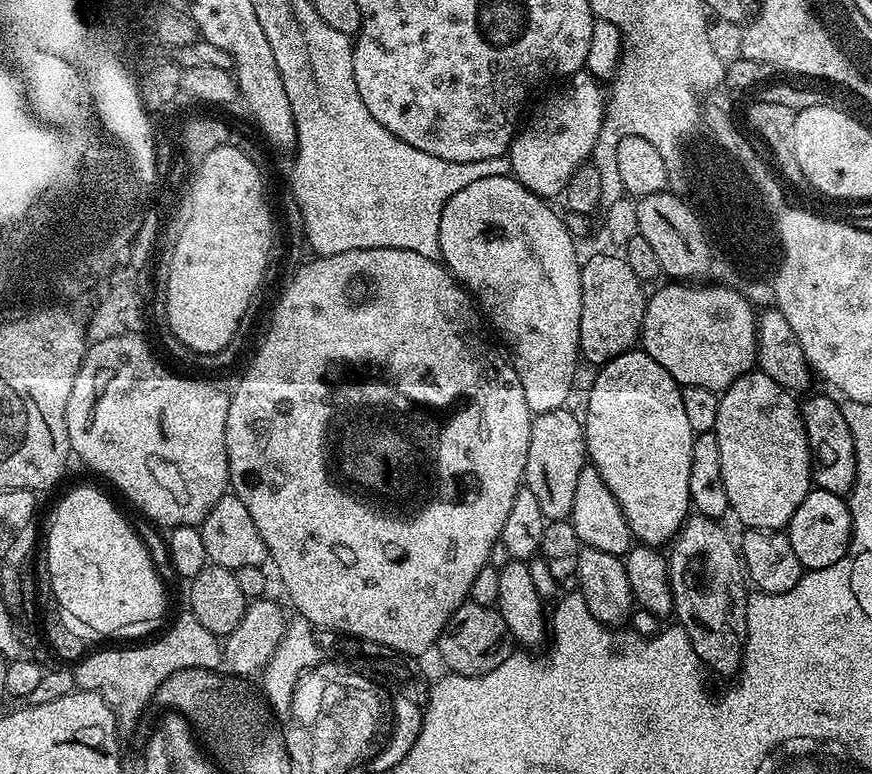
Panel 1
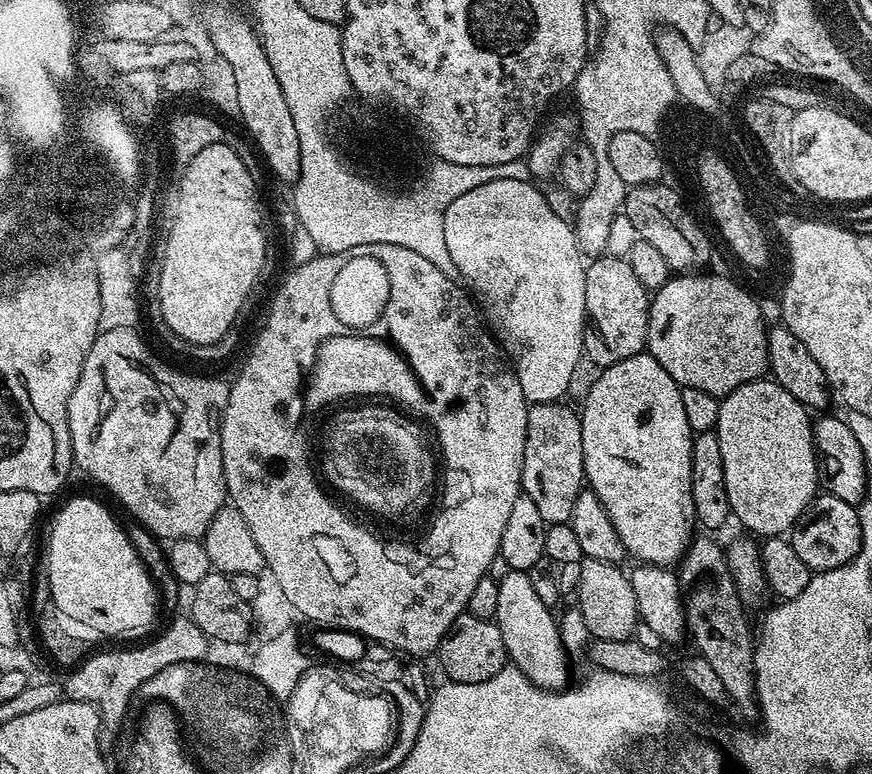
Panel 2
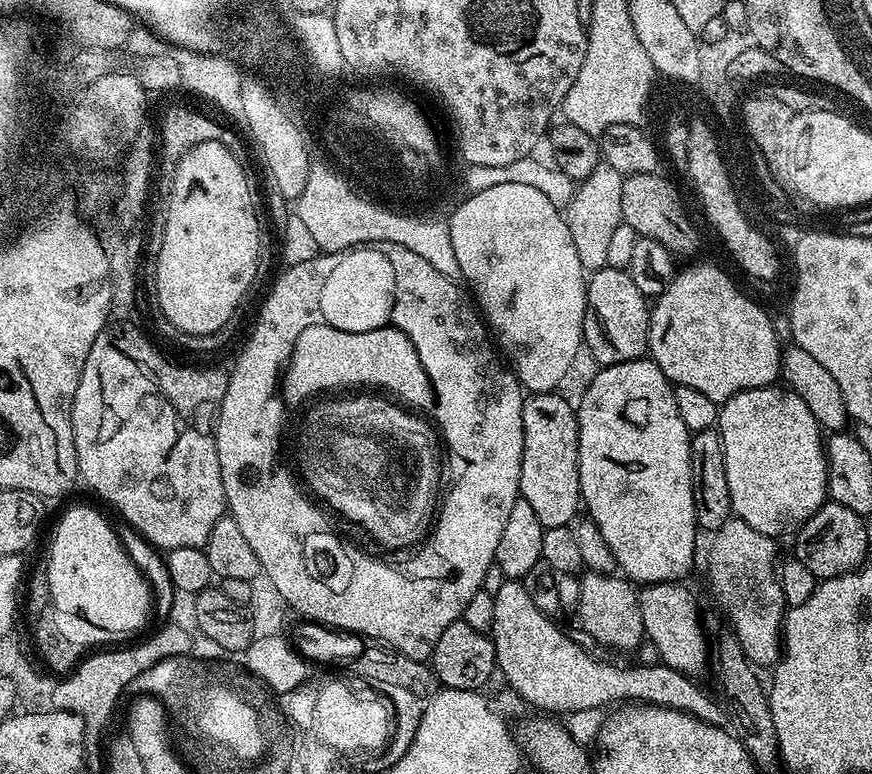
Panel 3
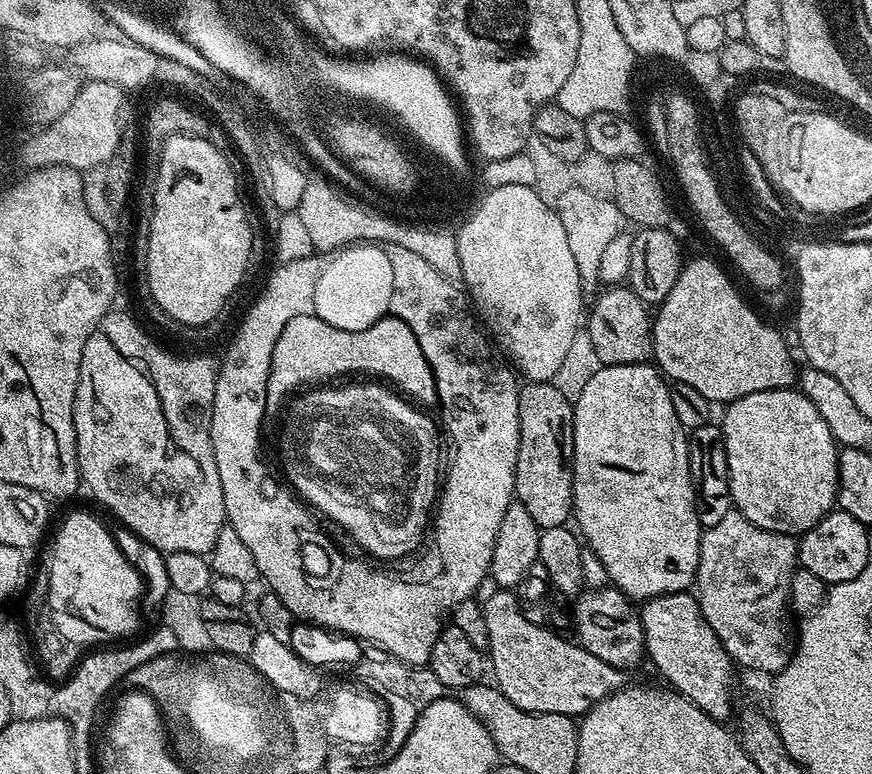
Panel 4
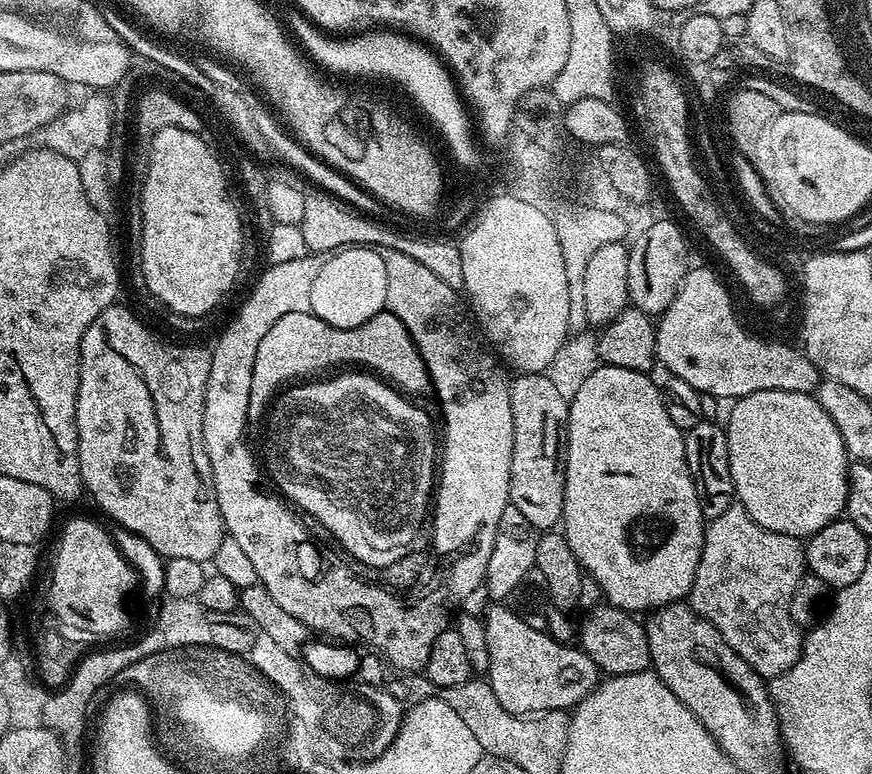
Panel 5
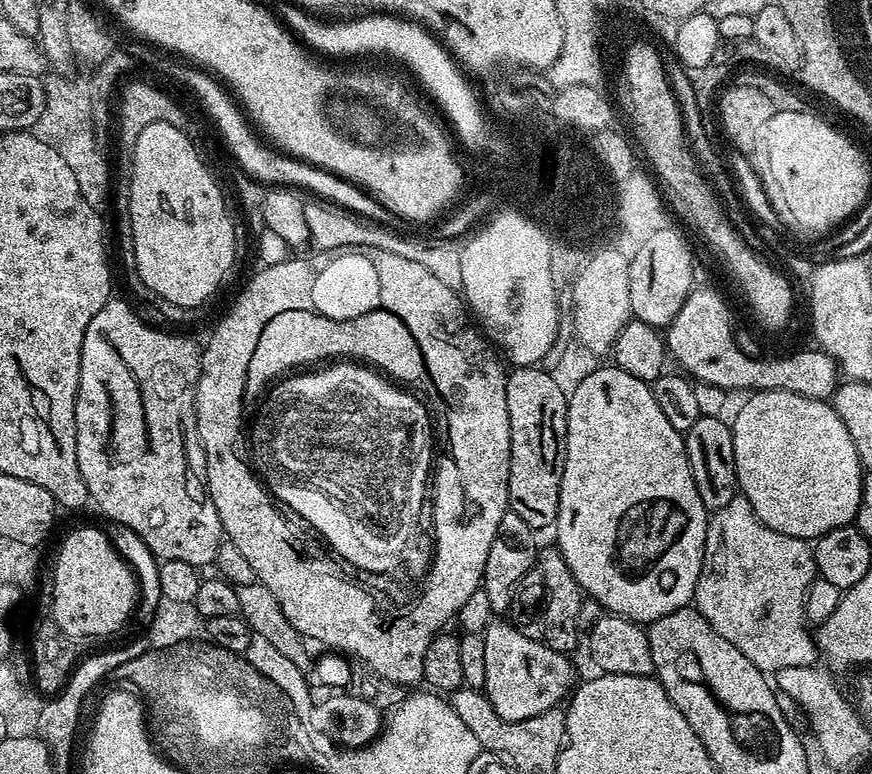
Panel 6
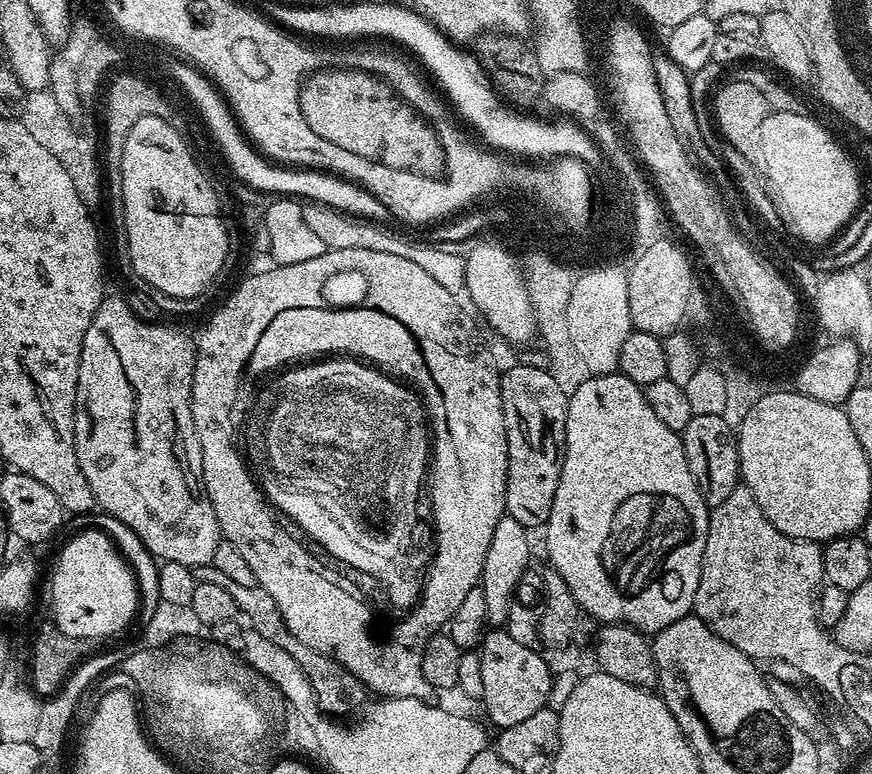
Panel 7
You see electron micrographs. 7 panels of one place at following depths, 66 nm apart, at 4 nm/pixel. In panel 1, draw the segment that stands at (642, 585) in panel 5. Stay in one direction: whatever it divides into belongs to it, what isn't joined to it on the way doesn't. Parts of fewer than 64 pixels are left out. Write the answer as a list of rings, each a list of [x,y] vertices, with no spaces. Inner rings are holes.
[[[629,350],[623,352],[618,358],[611,360],[609,364],[603,365],[597,371],[594,386],[586,394],[588,413],[583,413],[582,423],[584,425],[584,446],[587,459],[590,461],[591,466],[596,468],[597,473],[602,478],[602,482],[609,488],[610,494],[617,500],[617,504],[621,508],[626,522],[629,524],[631,535],[642,544],[653,546],[667,545],[672,537],[679,532],[681,526],[690,515],[690,505],[692,502],[690,498],[690,450],[692,449],[694,433],[689,420],[686,418],[686,410],[682,406],[680,389],[681,385],[676,383],[676,379],[662,366],[658,366],[658,362],[654,362],[654,358],[650,358],[647,352],[643,350]]]

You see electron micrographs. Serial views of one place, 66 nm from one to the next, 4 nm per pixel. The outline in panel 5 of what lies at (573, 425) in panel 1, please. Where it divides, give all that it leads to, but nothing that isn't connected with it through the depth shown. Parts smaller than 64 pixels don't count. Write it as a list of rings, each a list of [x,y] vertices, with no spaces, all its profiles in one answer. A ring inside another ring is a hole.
[[[526,372],[510,383],[510,414],[514,414],[514,454],[508,499],[533,530],[552,530],[564,518],[564,463],[568,453],[569,401],[558,394],[546,374]]]

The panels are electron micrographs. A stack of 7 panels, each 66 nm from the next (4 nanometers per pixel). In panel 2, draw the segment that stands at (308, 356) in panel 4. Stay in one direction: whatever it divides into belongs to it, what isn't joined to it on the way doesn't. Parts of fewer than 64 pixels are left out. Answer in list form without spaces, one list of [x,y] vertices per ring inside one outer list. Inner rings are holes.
[[[341,334],[320,344],[304,388],[305,411],[312,412],[354,396],[384,396],[404,405],[411,415],[435,417],[436,405],[425,394],[404,356],[391,343],[364,335],[368,334]]]

